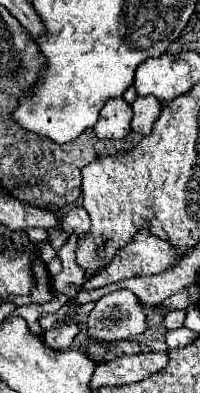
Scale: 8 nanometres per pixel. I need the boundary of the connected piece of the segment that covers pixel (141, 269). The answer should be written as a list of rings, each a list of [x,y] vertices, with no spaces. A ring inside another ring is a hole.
[[[142,228],[132,240],[130,244],[126,244],[122,250],[118,250],[118,254],[108,262],[108,266],[102,270],[102,274],[96,274],[92,278],[88,278],[82,286],[82,290],[94,290],[94,288],[102,288],[132,276],[148,276],[148,274],[158,274],[164,272],[168,268],[172,268],[176,262],[180,262],[180,258],[176,256],[176,250],[172,244],[168,244],[166,240],[160,240],[152,234],[148,234],[148,228]]]

